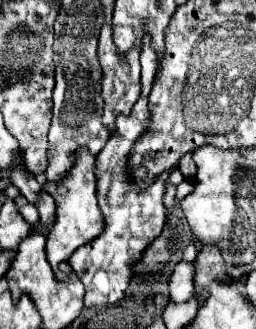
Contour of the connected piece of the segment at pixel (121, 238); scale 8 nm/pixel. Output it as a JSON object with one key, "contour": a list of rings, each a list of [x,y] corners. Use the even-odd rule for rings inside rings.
{"contour":[[[145,35],[143,39],[143,51],[141,51],[141,97],[135,103],[131,115],[117,117],[117,133],[109,137],[103,151],[97,155],[97,199],[99,207],[105,219],[103,233],[91,241],[89,245],[83,245],[73,253],[69,259],[69,265],[79,275],[79,279],[85,285],[85,307],[101,307],[101,305],[115,305],[125,297],[125,291],[129,283],[135,277],[133,265],[141,261],[141,255],[149,241],[153,237],[161,235],[161,229],[167,223],[167,211],[163,207],[163,191],[165,191],[165,179],[169,173],[159,175],[147,189],[139,189],[131,183],[131,177],[127,173],[127,155],[135,143],[135,139],[147,129],[149,125],[149,93],[157,75],[157,55],[151,49],[151,37]]]}

